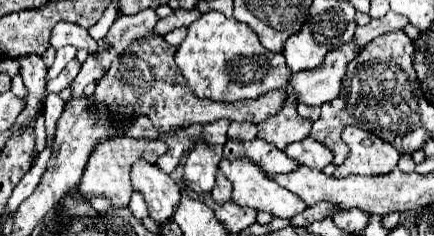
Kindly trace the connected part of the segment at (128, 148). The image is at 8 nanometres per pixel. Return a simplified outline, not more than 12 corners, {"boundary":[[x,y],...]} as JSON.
{"boundary":[[116,138],[92,152],[78,184],[86,198],[128,206],[136,160],[156,164],[162,140]]}

